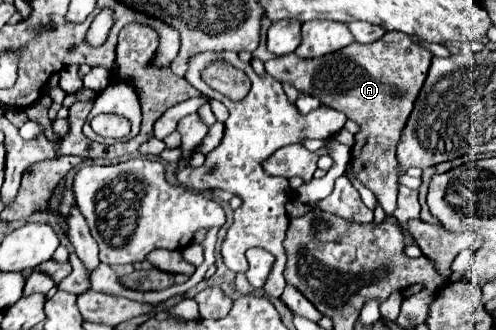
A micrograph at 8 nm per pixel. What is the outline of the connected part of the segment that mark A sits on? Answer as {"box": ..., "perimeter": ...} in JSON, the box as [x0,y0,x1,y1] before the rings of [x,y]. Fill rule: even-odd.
{"box":[264,32,432,218],"perimeter":[[[386,32],[378,42],[354,42],[346,46],[346,50],[338,50],[316,60],[302,60],[296,54],[286,54],[268,60],[264,66],[274,80],[292,84],[298,92],[318,98],[324,106],[344,112],[350,120],[362,126],[356,134],[350,166],[344,176],[358,178],[366,188],[370,188],[386,216],[392,218],[398,190],[396,144],[426,80],[430,60],[432,52],[412,42],[406,34]]]}

